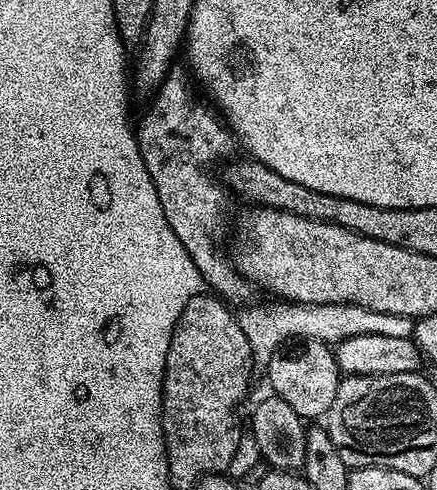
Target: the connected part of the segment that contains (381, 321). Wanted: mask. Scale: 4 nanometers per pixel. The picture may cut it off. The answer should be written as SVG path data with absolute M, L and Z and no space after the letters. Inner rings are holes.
M292 303L279 305L283 307L251 307L244 308L242 314L238 314L239 324L242 332L249 340L252 362L258 368L266 368L273 353L290 341L298 341L302 338L321 341L328 345L337 345L341 340L357 336L385 336L385 337L405 337L410 338L414 334L414 318L407 315L377 313L367 310L361 306L342 303L326 303L325 305L313 305L312 303Z

